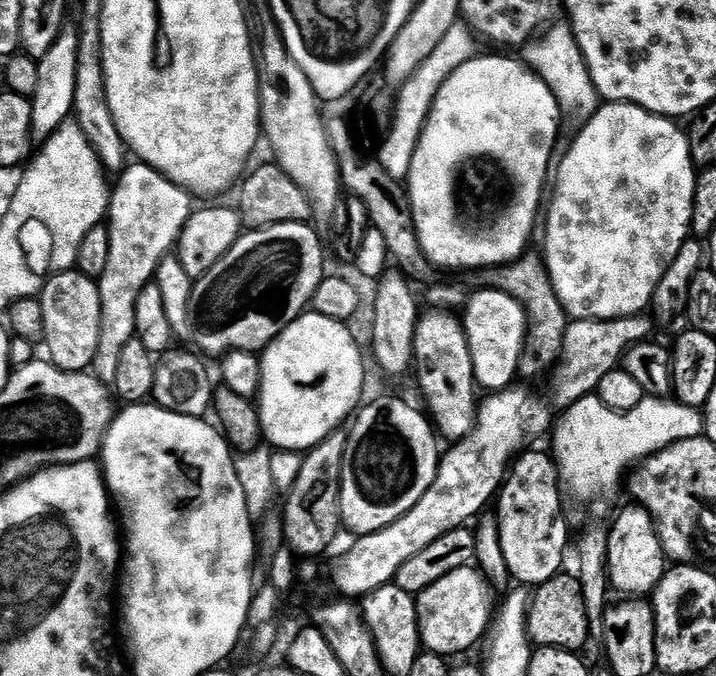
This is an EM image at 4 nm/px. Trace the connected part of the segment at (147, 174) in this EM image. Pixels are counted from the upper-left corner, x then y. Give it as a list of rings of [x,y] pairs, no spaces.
[[[132,162],[119,173],[120,180],[110,192],[110,203],[106,223],[110,234],[110,259],[106,262],[106,270],[98,278],[100,297],[102,298],[102,330],[98,334],[98,354],[94,358],[91,371],[97,380],[105,386],[114,382],[114,374],[118,370],[118,361],[126,342],[130,342],[136,335],[134,326],[134,302],[138,302],[138,294],[142,286],[146,286],[155,277],[156,268],[164,261],[164,257],[175,249],[180,231],[194,211],[193,193],[187,188],[169,180],[167,176],[143,162]]]

